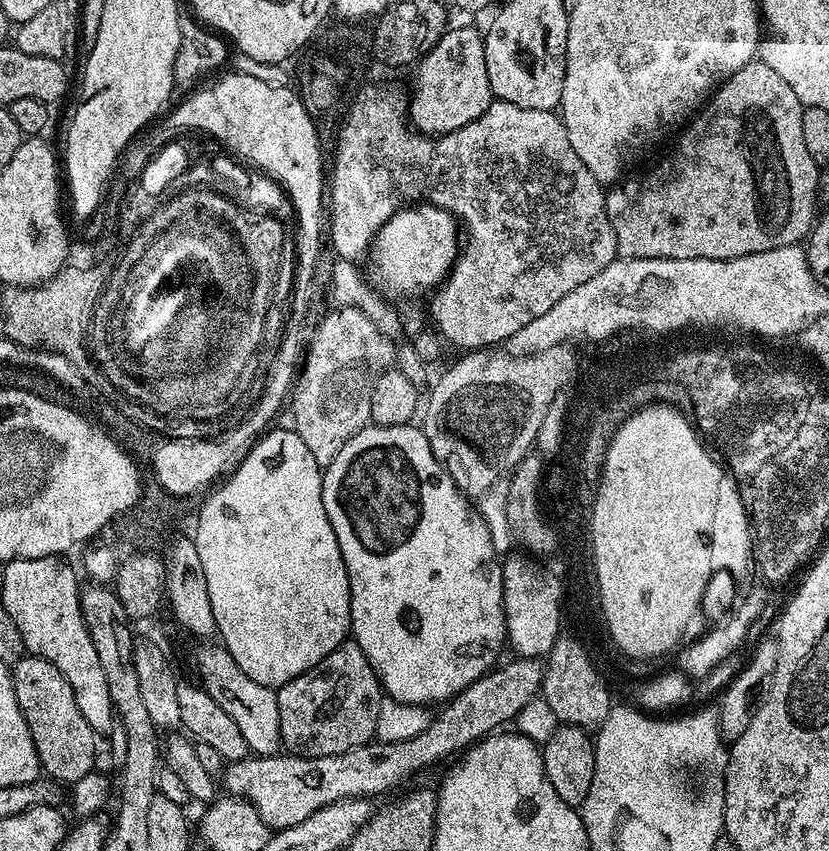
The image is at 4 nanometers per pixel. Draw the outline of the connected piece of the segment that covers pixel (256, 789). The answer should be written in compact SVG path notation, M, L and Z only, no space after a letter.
M512 658L509 664L502 664L447 701L433 715L430 726L414 738L363 744L354 750L346 750L346 754L330 754L326 758L291 754L249 755L225 767L223 791L237 800L250 802L269 830L298 826L298 822L306 822L310 814L339 800L376 798L379 792L390 791L399 780L408 780L423 768L430 768L452 755L455 757L476 741L503 729L507 720L508 723L515 721L518 710L522 710L526 702L541 695L545 665L539 659Z

